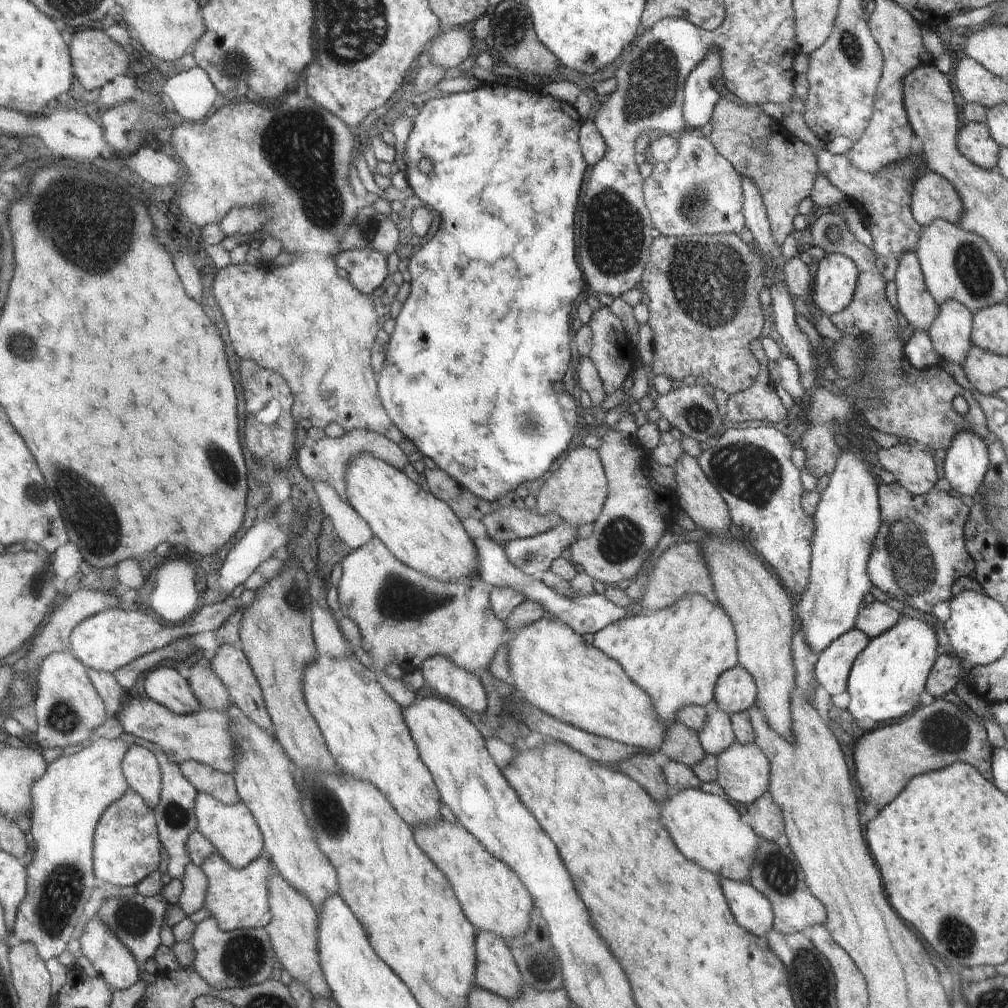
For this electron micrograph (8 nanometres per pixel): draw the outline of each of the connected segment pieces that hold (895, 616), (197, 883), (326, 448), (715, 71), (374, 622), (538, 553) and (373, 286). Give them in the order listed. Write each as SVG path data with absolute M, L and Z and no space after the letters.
M875 600L868 604L866 608L861 608L861 612L857 616L856 627L873 639L894 626L900 620L900 617L903 617L903 615L898 611Z
M190 862L182 875L183 890L177 905L186 917L204 907L208 881L204 871Z
M353 428L336 438L326 435L316 441L313 448L303 446L298 449L298 460L296 462L299 464L299 469L313 484L318 481L332 485L341 501L348 503L346 494L348 481L345 479L345 474L348 471L349 462L358 453L363 452L369 452L374 456L380 457L394 468L406 468L406 464L410 464L410 456L406 456L406 448L402 448L402 444L394 444L394 441L391 441L389 437L382 436L380 433L365 428Z
M711 51L706 60L694 68L686 79L683 107L685 128L697 132L704 124L711 122L714 105L724 96L716 92L714 86L724 84L721 54L719 51Z
M374 536L368 544L348 552L341 562L343 571L337 585L339 617L347 616L359 626L362 648L377 668L396 663L406 672L413 671L422 668L429 656L444 655L470 672L482 672L492 663L497 648L505 641L506 622L495 615L491 608L490 589L476 575L455 581L433 579L398 560Z
M561 520L552 530L533 537L511 540L502 548L517 569L536 577L550 570L562 550L576 540L577 530Z
M350 249L333 256L333 262L346 270L348 280L366 295L381 292L389 283L387 257L374 249Z

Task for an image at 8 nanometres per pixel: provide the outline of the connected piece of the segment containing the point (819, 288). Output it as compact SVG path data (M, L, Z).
M826 253L816 272L809 301L813 310L828 317L841 313L856 294L857 265L842 253Z

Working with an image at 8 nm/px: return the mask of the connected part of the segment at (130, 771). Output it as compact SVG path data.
M135 744L126 751L124 762L121 763L129 789L134 789L150 804L156 808L160 802L161 775L158 759L148 748Z

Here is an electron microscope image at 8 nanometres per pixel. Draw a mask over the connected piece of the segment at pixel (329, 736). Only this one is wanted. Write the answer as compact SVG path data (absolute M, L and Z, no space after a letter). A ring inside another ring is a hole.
M353 654L339 657L318 655L318 658L305 668L304 695L310 712L317 719L317 723L324 733L329 751L336 758L339 768L350 776L362 776L372 784L378 784L382 792L390 800L398 814L412 828L422 823L433 823L440 818L440 804L438 804L438 788L433 773L421 759L416 741L410 736L409 725L402 718L402 708L386 694L386 690L378 684L373 668L366 667Z

